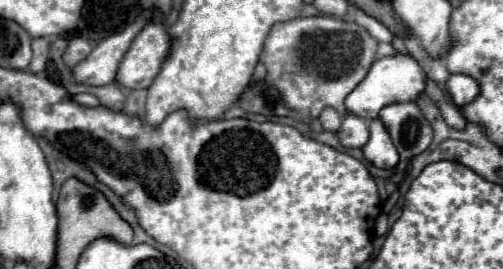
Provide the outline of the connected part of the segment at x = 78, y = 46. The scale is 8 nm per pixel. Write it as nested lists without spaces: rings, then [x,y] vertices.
[[[76,35],[76,37],[70,39],[70,43],[68,43],[62,59],[64,59],[64,63],[66,63],[68,67],[74,67],[74,65],[78,65],[82,59],[86,59],[86,55],[88,55],[90,51],[92,51],[92,45],[90,45],[84,37]]]

